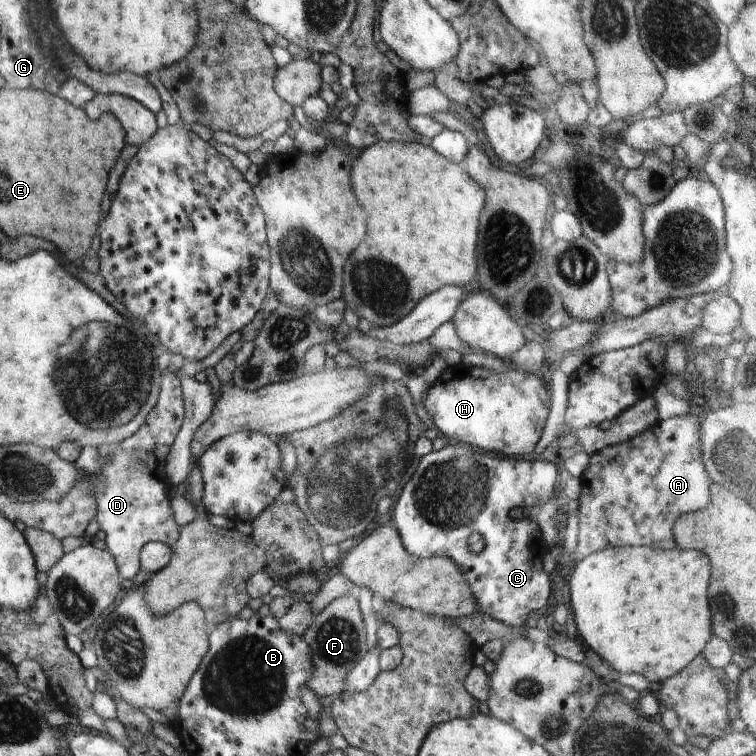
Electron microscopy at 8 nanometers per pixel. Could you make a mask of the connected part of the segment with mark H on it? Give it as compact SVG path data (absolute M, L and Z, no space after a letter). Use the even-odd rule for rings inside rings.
M447 366L425 390L422 406L433 418L436 430L449 441L470 445L480 451L500 452L504 456L531 458L534 457L535 446L540 440L547 416L550 412L549 390L542 380L533 373L526 373L516 368L498 373L484 367L449 367Z

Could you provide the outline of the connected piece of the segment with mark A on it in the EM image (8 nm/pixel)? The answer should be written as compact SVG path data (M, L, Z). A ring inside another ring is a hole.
M691 411L684 416L673 416L663 421L658 421L654 426L647 428L644 432L638 433L634 438L623 443L605 446L603 449L589 455L589 463L586 470L582 472L579 481L582 485L578 501L577 516L579 518L579 533L577 547L573 554L574 558L581 561L592 553L607 549L608 547L656 547L664 550L672 550L677 547L673 537L673 526L680 515L684 513L704 510L711 501L709 486L711 480L706 472L705 464L701 457L701 422L703 414L700 411Z

